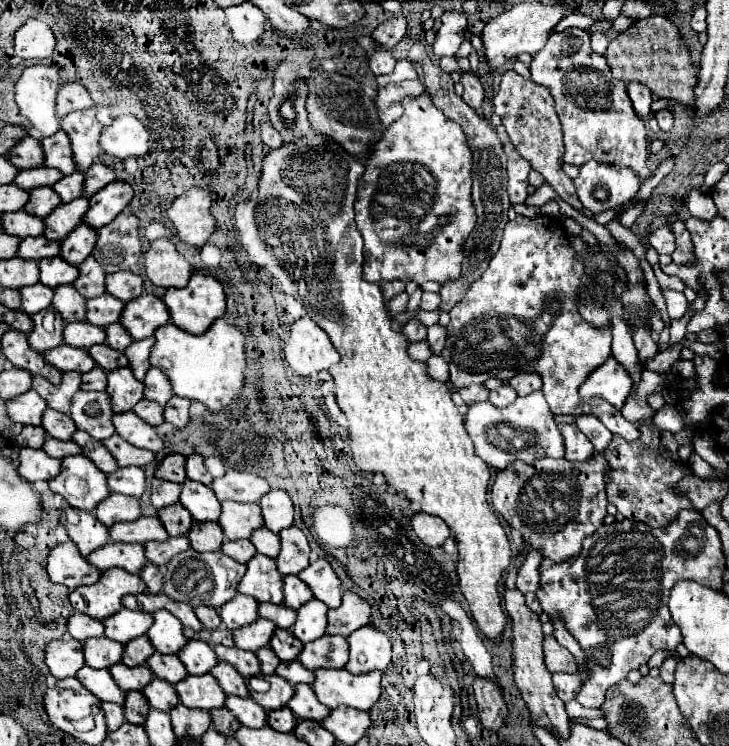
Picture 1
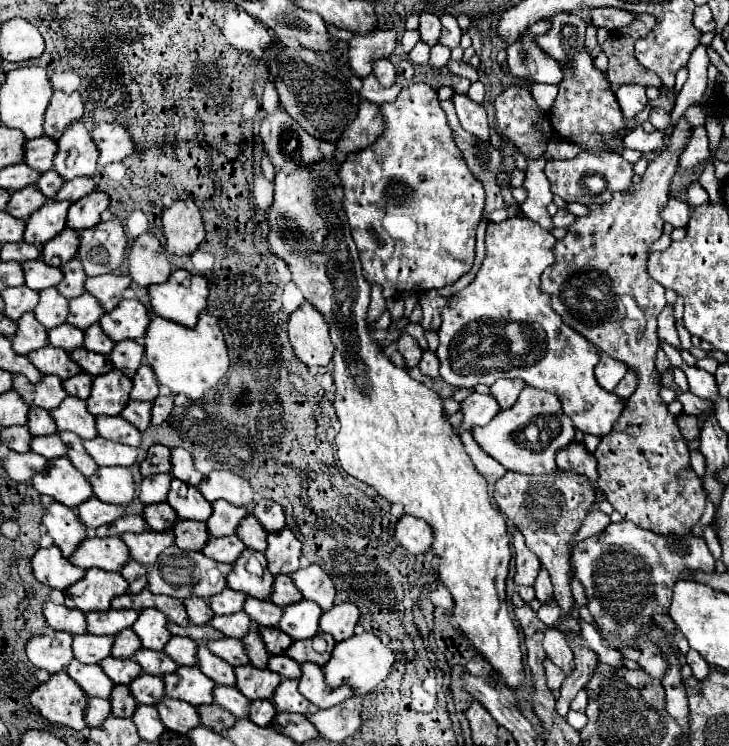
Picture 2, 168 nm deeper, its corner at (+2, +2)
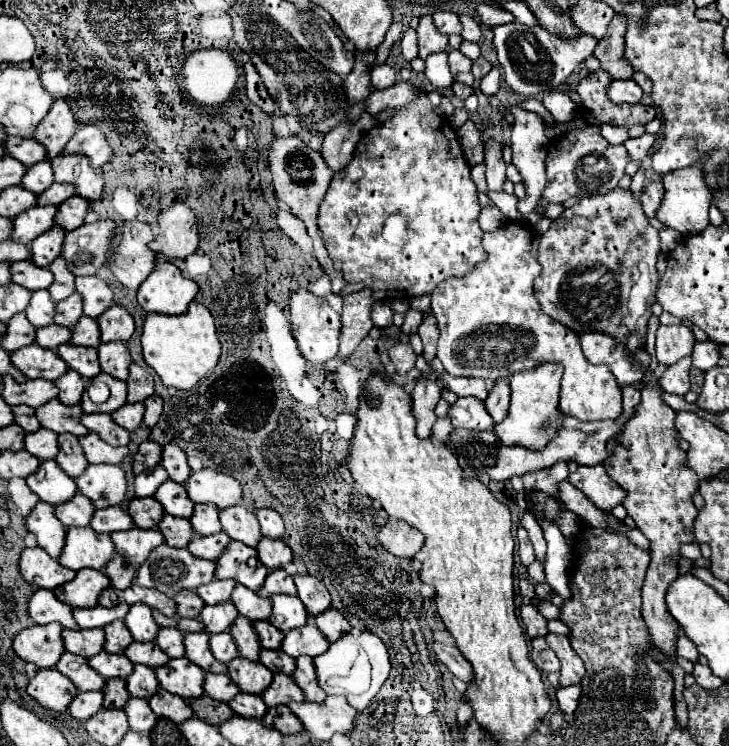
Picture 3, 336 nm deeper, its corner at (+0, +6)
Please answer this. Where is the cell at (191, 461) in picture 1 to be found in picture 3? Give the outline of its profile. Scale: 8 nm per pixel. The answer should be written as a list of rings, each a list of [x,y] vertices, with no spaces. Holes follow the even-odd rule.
[[[165,445],[163,447],[163,461],[161,461],[161,465],[167,469],[169,479],[173,479],[173,481],[177,481],[181,485],[191,475],[191,469],[187,465],[187,455],[177,445]]]

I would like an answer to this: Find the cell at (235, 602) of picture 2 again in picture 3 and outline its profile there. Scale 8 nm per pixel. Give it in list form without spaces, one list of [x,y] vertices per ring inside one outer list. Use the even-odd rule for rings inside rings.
[[[215,579],[215,581],[207,583],[207,585],[201,585],[201,587],[197,589],[197,595],[199,595],[201,599],[205,599],[207,605],[225,603],[225,601],[229,601],[235,585],[237,585],[237,583],[231,581],[231,579],[225,579],[225,581]]]

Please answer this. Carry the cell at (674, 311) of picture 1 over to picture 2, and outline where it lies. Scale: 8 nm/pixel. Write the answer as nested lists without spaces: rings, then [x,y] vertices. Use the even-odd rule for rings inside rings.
[[[669,305],[657,317],[657,335],[659,335],[659,343],[669,343],[675,349],[681,349],[679,335],[675,329],[675,321],[673,321],[673,307],[669,307]]]

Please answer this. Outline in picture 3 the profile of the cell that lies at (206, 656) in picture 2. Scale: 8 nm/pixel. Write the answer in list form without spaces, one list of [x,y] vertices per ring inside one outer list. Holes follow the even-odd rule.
[[[185,633],[185,649],[187,659],[195,665],[203,667],[211,673],[227,673],[227,665],[221,661],[215,661],[211,649],[209,649],[209,635],[207,633]]]

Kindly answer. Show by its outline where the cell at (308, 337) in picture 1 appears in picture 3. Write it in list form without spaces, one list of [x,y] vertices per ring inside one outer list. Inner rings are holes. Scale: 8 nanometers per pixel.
[[[299,289],[291,295],[289,311],[291,311],[291,333],[303,357],[317,367],[333,359],[337,355],[337,345],[339,345],[339,329],[341,329],[339,313],[335,313],[323,297],[317,297],[307,289]]]

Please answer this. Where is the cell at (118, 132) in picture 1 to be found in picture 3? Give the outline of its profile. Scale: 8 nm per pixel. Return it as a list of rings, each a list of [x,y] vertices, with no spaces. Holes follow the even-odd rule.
[[[81,125],[65,147],[65,153],[83,153],[91,159],[95,169],[103,167],[113,157],[107,135],[97,125]]]

